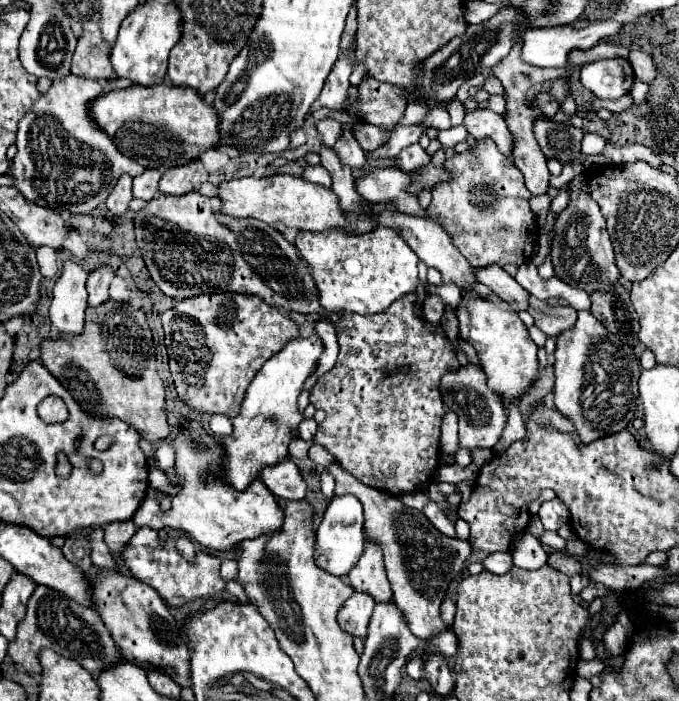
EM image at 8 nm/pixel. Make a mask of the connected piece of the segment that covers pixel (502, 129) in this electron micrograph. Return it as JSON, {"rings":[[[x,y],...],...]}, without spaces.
{"rings":[[[477,109],[477,111],[471,111],[465,115],[465,127],[467,127],[467,133],[471,133],[475,139],[483,139],[483,137],[491,137],[499,151],[513,161],[513,145],[515,145],[515,137],[513,133],[509,131],[505,119],[489,109]]]}

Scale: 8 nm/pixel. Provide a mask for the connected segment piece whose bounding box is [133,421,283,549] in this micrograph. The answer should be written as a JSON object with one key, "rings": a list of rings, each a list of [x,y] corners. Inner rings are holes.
{"rings":[[[189,421],[189,429],[181,437],[167,439],[175,449],[175,477],[179,493],[173,497],[171,511],[163,512],[160,504],[152,498],[145,498],[133,515],[137,527],[173,527],[187,531],[195,541],[209,549],[231,549],[237,547],[243,539],[259,537],[261,533],[275,531],[281,527],[283,513],[277,505],[277,499],[265,485],[255,479],[245,491],[235,491],[223,479],[223,461],[225,449],[217,435],[209,433],[199,421]]]}

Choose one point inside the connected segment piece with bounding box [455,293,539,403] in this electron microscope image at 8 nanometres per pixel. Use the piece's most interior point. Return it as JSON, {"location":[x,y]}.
{"location":[507,353]}

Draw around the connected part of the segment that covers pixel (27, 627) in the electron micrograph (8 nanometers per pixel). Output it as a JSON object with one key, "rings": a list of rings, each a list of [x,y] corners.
{"rings":[[[37,585],[29,603],[23,621],[17,625],[17,637],[9,643],[9,657],[21,665],[27,673],[41,673],[41,665],[37,653],[41,647],[53,647],[53,651],[63,657],[71,657],[81,663],[85,669],[97,677],[97,669],[101,669],[101,661],[109,661],[109,657],[121,657],[115,641],[109,637],[101,617],[89,605],[81,605],[69,599],[65,593],[59,593],[51,587]]]}

